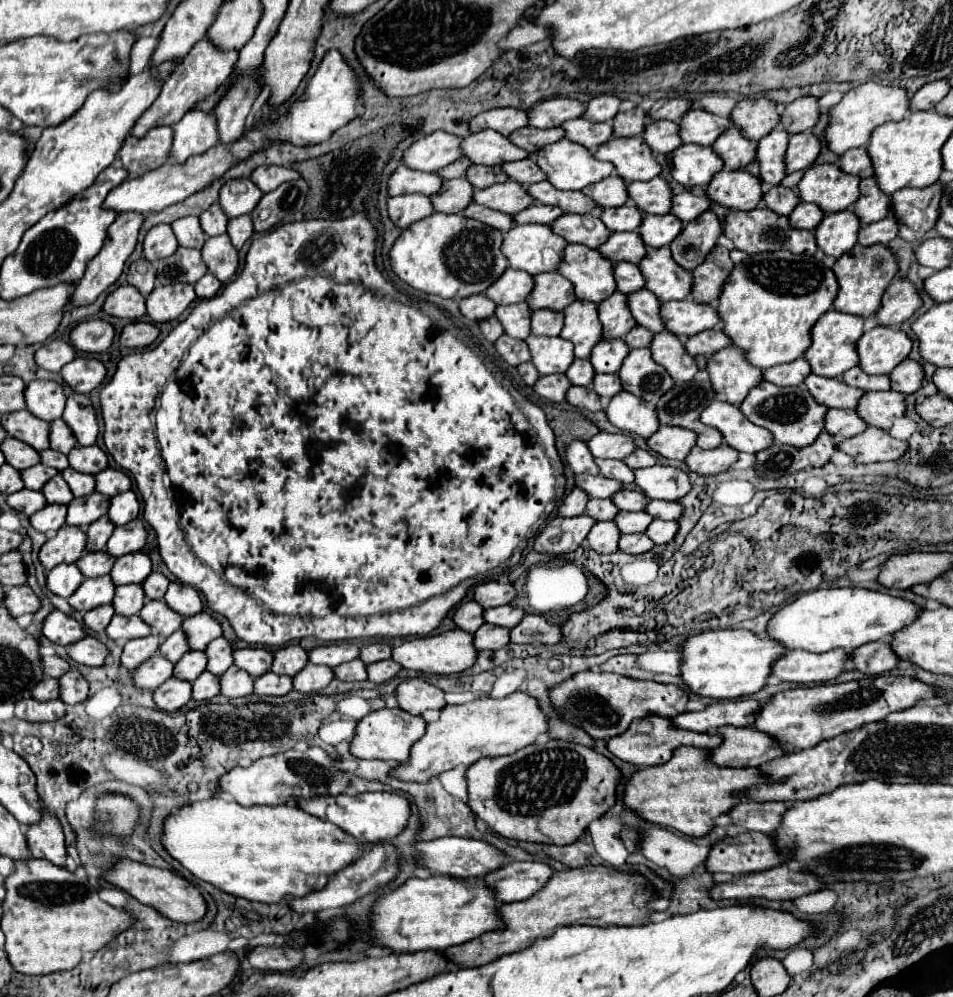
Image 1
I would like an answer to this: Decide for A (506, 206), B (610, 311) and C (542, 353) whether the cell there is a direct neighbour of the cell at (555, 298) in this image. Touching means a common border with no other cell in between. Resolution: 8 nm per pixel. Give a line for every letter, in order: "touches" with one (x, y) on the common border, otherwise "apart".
A: apart
B: apart
C: apart

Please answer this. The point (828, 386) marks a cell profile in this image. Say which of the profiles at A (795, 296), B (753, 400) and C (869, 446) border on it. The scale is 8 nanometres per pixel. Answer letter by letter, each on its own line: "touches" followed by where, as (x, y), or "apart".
A: apart
B: touches (813, 397)
C: apart

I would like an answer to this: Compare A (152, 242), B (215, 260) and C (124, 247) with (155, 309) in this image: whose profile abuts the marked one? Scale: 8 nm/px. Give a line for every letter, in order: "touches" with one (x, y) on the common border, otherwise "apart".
A: apart
B: apart
C: apart

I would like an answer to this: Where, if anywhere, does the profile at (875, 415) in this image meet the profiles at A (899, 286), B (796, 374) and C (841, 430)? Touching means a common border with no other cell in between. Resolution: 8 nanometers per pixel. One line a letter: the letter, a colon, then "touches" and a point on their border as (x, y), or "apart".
A: apart
B: apart
C: touches (861, 417)

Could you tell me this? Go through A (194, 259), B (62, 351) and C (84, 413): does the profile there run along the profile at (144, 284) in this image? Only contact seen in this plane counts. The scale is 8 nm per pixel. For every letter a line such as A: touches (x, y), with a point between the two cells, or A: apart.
A: touches (154, 274)
B: apart
C: apart

